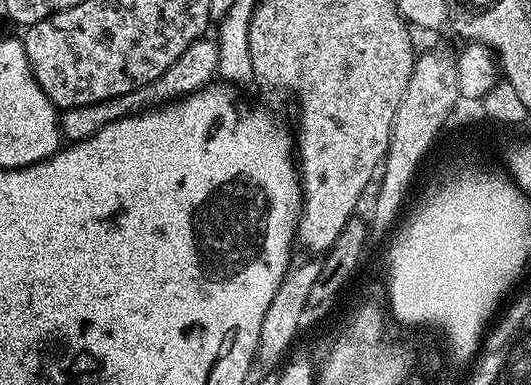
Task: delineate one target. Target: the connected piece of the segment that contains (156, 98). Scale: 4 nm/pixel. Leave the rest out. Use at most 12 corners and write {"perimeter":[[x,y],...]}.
{"perimeter":[[216,39],[189,46],[155,82],[66,109],[62,137],[91,138],[119,118],[214,83]]}

